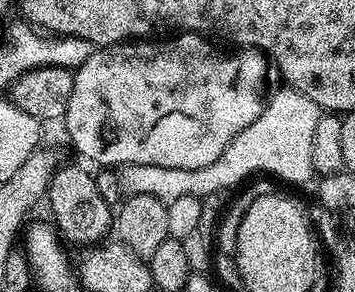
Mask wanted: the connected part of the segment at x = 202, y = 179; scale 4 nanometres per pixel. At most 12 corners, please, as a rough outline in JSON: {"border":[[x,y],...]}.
{"border":[[298,90],[262,115],[212,164],[127,166],[121,193],[168,203],[233,191],[261,170],[313,179],[323,111]]}

